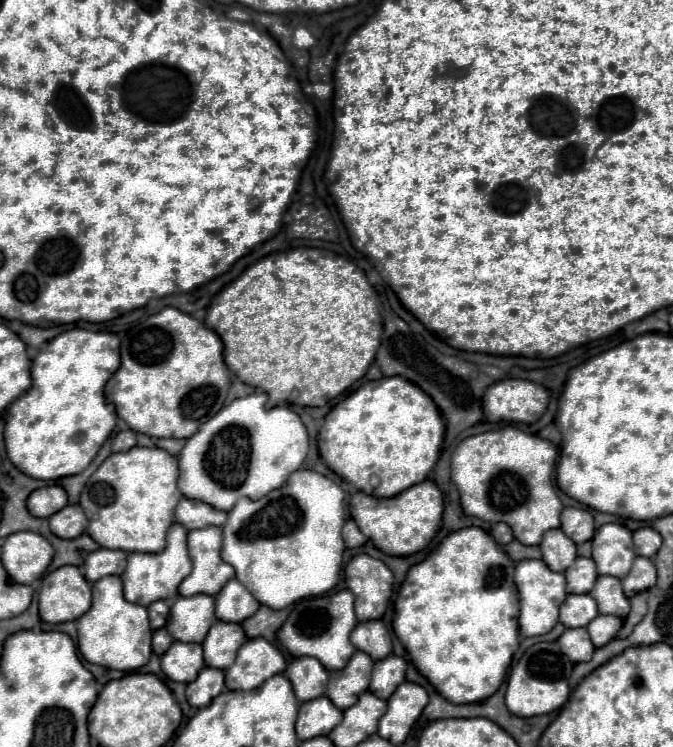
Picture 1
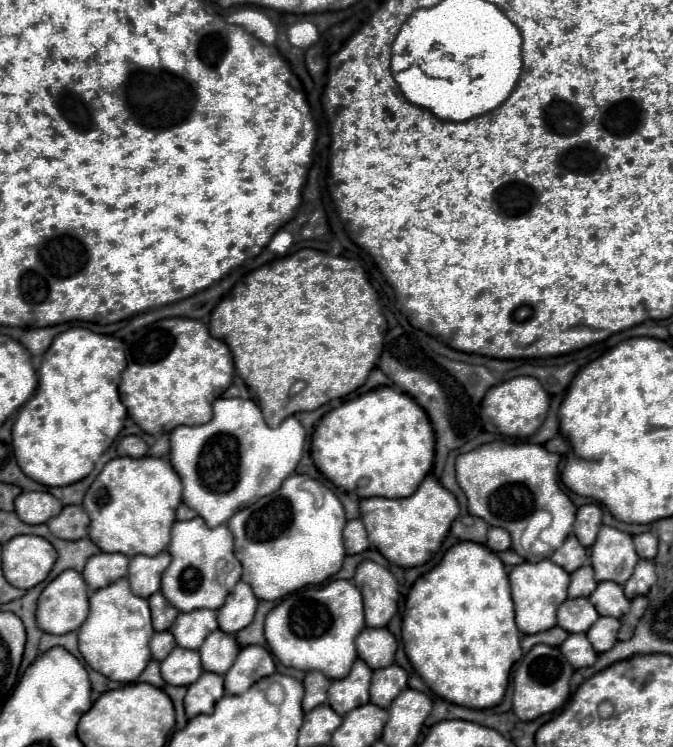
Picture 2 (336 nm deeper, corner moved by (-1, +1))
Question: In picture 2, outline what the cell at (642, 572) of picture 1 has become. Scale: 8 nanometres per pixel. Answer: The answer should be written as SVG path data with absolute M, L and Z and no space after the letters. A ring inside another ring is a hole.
M638 560L632 578L624 584L626 598L634 598L640 594L648 594L648 590L656 584L656 568L650 560Z

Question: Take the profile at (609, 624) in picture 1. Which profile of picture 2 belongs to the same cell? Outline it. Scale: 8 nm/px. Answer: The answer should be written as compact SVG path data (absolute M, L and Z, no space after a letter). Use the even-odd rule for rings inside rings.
M600 616L598 622L586 632L596 652L606 652L616 644L616 634L620 630L620 620L612 616Z

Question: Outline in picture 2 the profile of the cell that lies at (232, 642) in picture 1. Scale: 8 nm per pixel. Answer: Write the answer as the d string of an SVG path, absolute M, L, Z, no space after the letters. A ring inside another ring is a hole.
M214 630L212 634L208 634L208 638L204 640L204 644L200 646L198 652L202 658L204 670L214 672L214 674L226 674L238 654L238 650L240 650L240 646L232 634Z

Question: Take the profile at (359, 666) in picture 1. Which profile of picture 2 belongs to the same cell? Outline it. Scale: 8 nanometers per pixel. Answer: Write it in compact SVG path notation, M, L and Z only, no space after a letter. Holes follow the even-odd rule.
M356 660L350 674L342 680L332 680L328 688L328 704L340 714L348 714L356 706L362 706L368 702L368 690L370 690L370 678L372 670L364 660Z

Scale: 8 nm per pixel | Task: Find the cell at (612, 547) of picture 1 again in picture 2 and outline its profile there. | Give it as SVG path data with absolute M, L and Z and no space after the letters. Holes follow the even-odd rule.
M602 526L590 554L592 568L596 570L596 582L612 580L624 584L638 562L632 536L612 526Z

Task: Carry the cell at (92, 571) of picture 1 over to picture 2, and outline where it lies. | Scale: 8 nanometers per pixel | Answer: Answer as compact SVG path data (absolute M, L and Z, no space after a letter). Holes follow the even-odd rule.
M100 552L92 558L88 558L82 576L90 590L100 590L100 588L116 582L118 578L124 578L128 574L128 562L130 560L124 554Z

